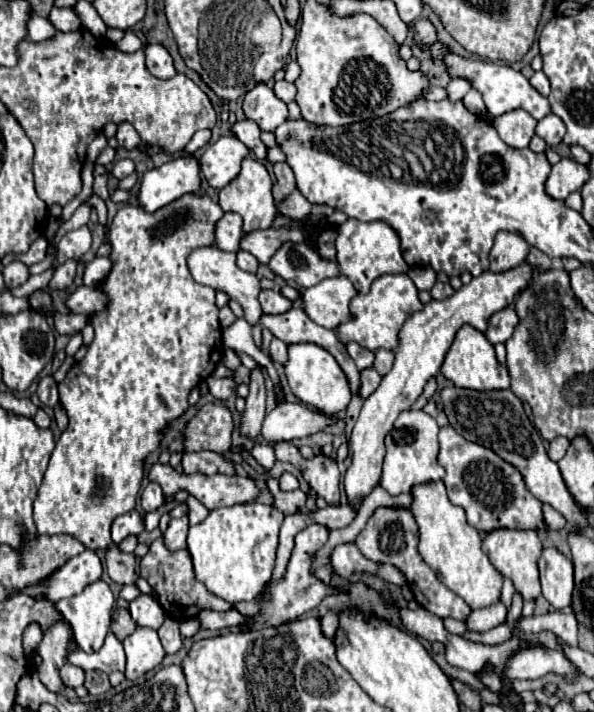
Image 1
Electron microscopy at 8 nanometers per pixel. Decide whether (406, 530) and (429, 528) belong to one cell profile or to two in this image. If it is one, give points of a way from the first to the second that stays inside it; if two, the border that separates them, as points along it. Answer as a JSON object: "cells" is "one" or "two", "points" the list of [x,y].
{"cells":"two","points":[[409,508],[419,527],[418,553],[420,557],[424,559],[426,565],[434,571],[436,577],[450,591],[453,591],[464,600]]}

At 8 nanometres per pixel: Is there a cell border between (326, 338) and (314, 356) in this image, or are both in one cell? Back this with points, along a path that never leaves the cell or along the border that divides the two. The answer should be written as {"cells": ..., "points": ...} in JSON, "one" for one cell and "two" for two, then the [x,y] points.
{"cells":"two","points":[[287,346],[297,345],[298,343],[315,343],[326,349],[328,353],[334,356],[334,359],[338,361],[338,365],[346,374],[353,395]]}

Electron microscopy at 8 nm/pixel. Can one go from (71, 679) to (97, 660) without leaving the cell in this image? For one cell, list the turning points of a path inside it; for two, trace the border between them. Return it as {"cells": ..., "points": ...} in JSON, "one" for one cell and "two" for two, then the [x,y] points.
{"cells":"two","points":[[67,662],[70,662],[72,665],[81,667],[85,672]]}

